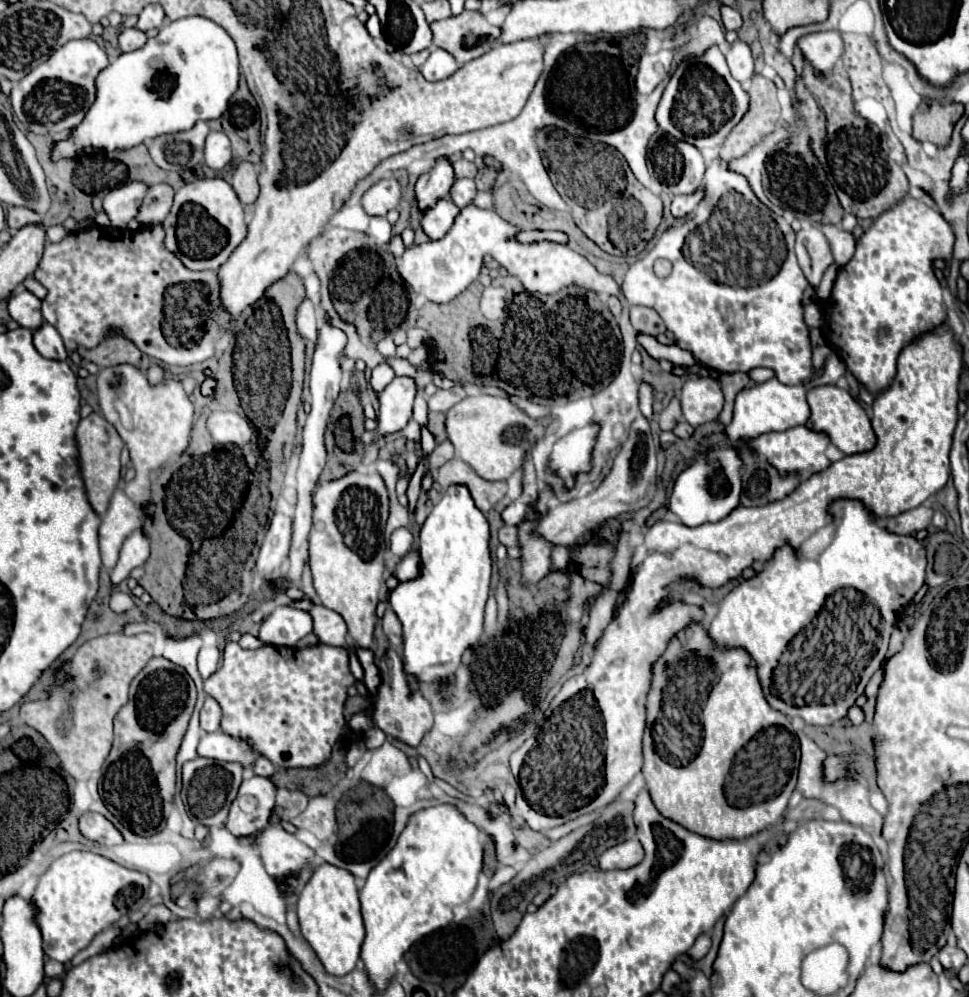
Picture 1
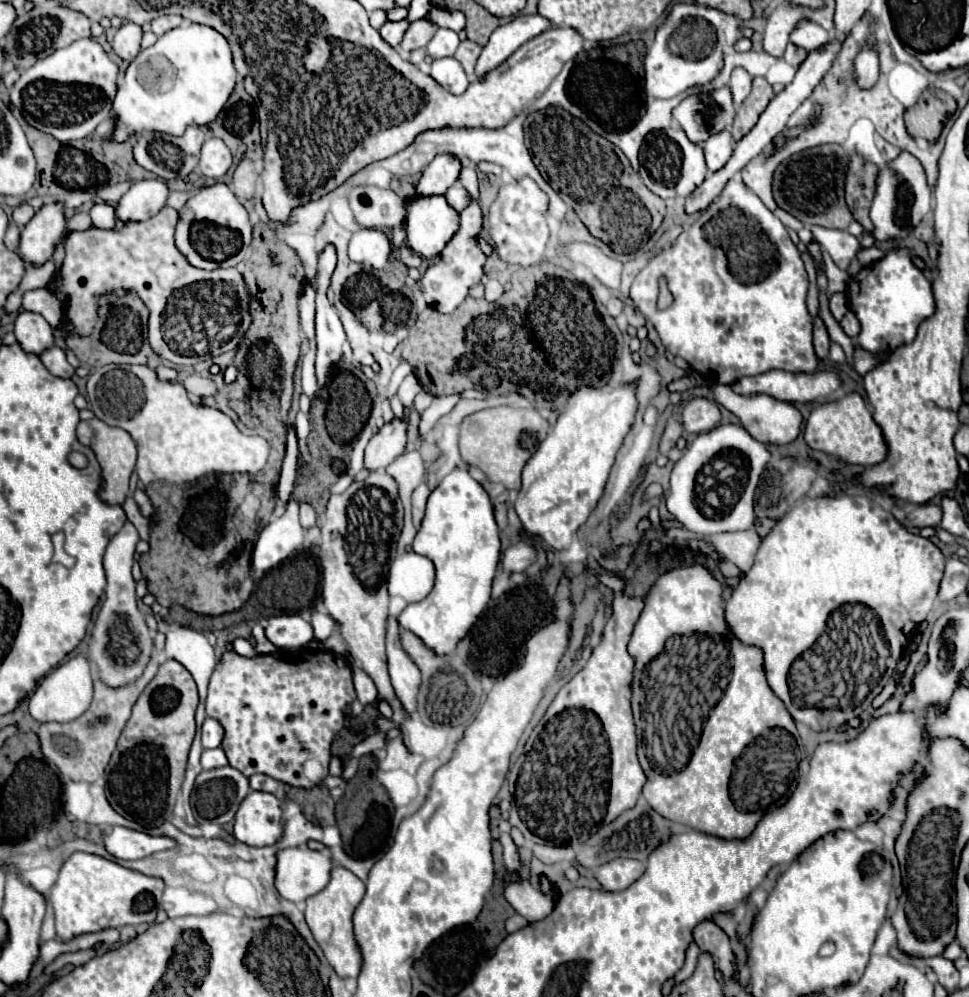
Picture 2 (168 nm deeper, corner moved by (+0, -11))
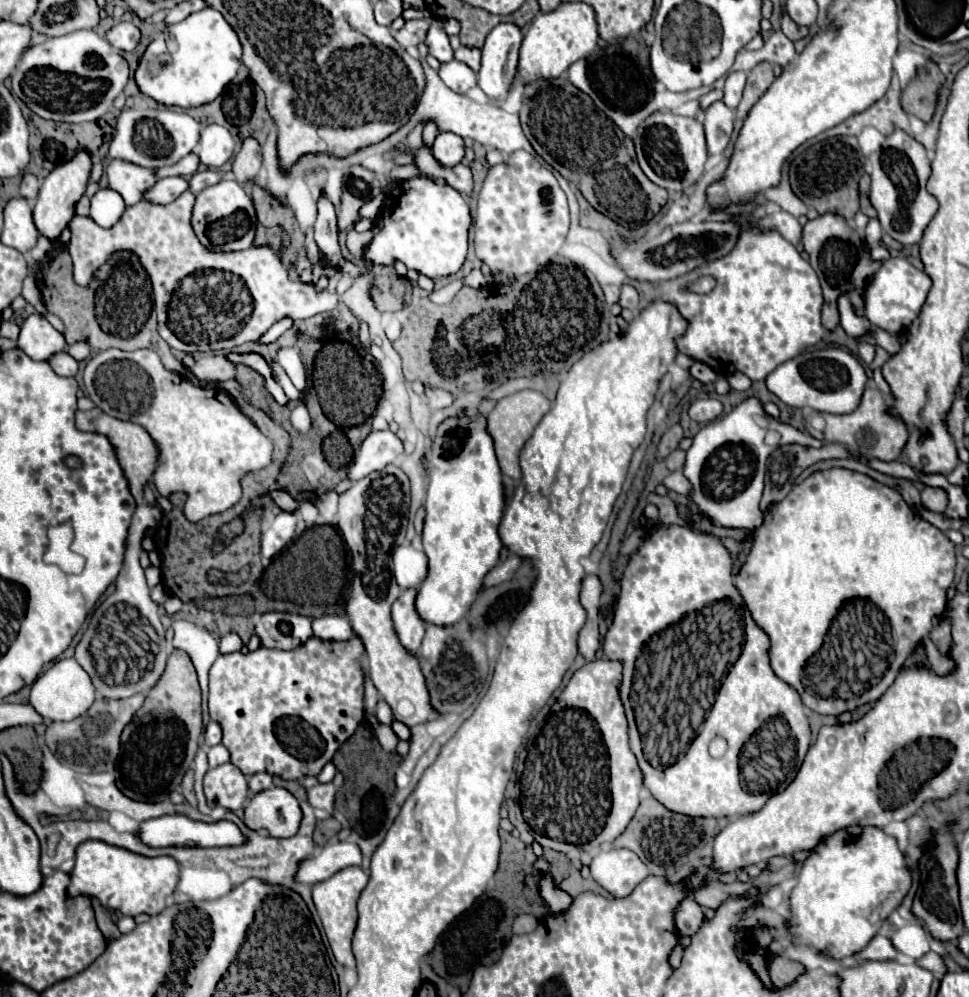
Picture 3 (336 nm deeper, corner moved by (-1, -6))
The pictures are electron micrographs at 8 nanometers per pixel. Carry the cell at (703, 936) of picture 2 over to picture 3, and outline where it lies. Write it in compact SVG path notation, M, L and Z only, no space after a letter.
M684 898L674 910L674 924L682 936L694 934L700 928L702 920L704 920L704 914L692 898Z

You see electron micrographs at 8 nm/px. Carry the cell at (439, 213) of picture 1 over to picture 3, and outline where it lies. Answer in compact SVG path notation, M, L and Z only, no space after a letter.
M414 176L398 182L390 194L386 194L380 214L376 218L378 232L364 248L364 262L355 268L351 262L340 263L334 268L310 265L300 273L305 284L315 284L321 276L333 277L339 270L351 276L360 276L374 266L392 266L394 262L406 264L408 270L416 270L428 278L444 278L456 274L466 258L470 210L464 196L448 184L436 184L428 176Z

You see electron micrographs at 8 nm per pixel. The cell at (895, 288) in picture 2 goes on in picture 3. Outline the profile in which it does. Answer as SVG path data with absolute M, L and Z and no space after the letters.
M890 258L880 266L872 282L868 282L866 286L864 314L876 328L882 328L890 334L900 334L920 314L920 308L928 296L930 286L932 286L932 280L922 270L914 268L906 258Z

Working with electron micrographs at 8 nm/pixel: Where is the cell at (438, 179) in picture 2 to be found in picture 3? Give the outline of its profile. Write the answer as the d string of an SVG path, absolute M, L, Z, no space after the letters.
M440 132L434 140L432 152L434 152L436 160L442 162L444 166L456 166L464 158L464 142L460 136L456 136L452 132Z

